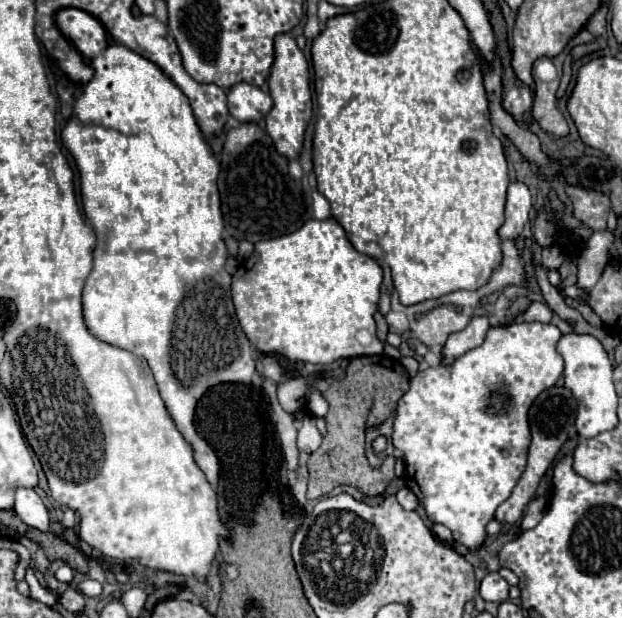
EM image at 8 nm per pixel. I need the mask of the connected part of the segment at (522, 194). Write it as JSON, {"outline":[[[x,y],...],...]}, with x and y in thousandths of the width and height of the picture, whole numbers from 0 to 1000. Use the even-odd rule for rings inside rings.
{"outline":[[[823,293],[817,299],[817,319],[814,319],[814,361],[804,371],[807,387],[826,387],[839,377],[839,367],[849,358],[852,335],[855,335],[855,316],[849,303],[836,293]]]}

